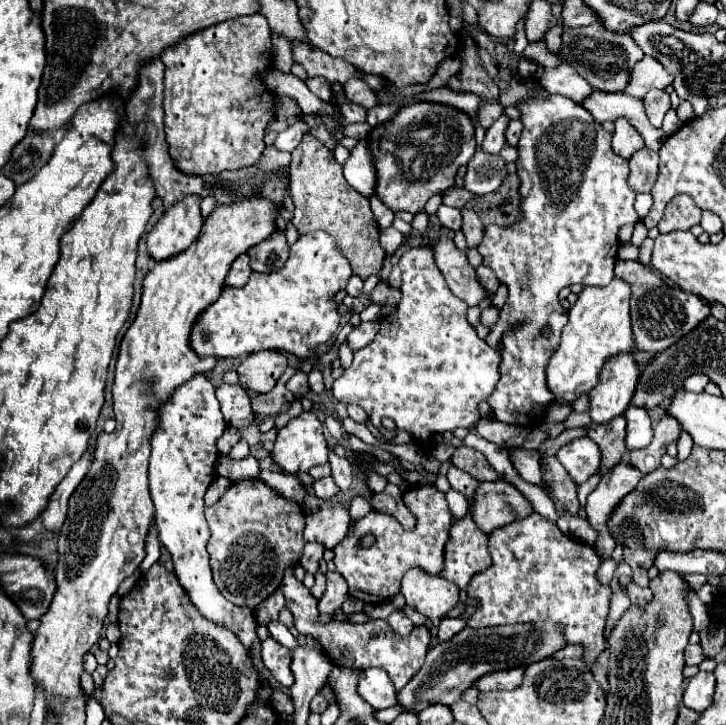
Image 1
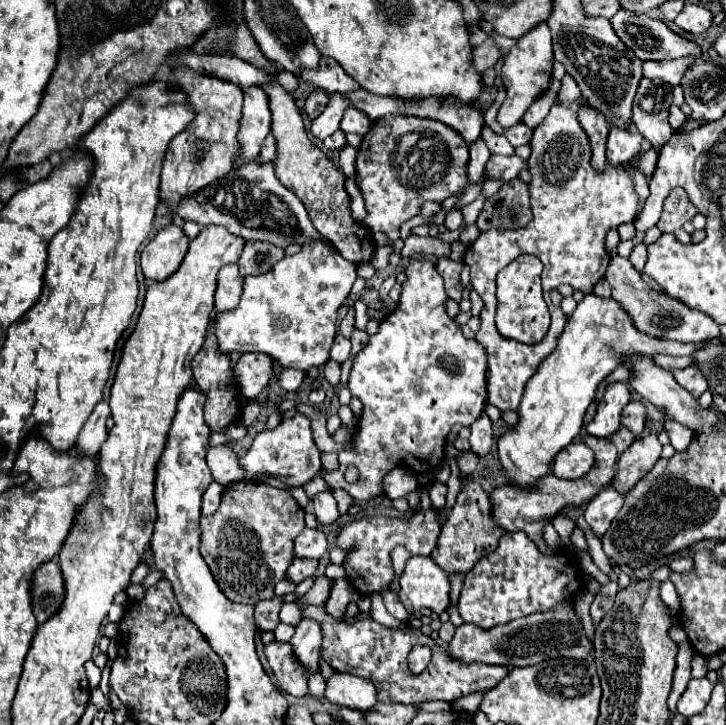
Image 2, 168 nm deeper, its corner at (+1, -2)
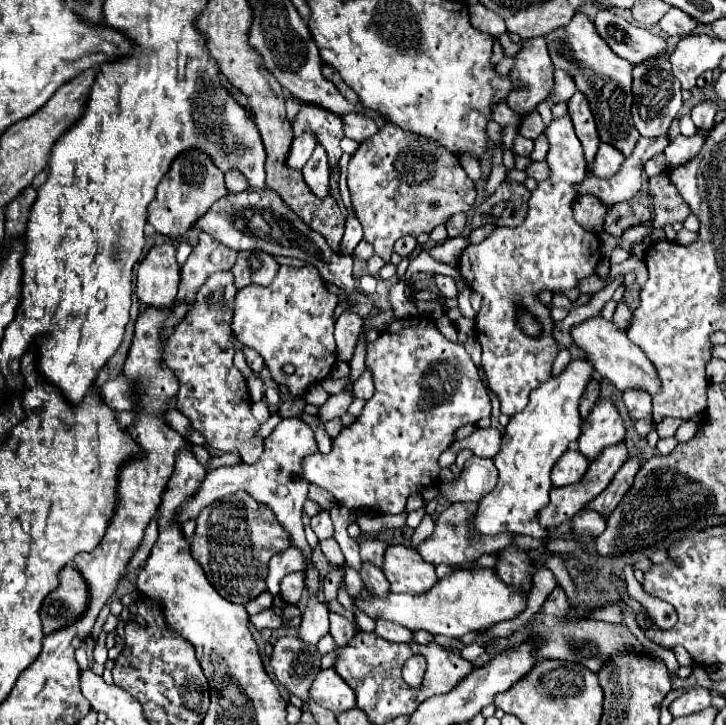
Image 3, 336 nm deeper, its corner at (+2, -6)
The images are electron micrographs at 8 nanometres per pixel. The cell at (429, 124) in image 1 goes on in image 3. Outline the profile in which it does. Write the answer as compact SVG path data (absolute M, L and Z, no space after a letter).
M386 121L376 135L360 143L348 163L348 187L356 217L364 227L364 239L374 245L376 255L390 263L392 245L404 237L430 233L452 215L468 211L476 201L474 181L460 167L454 153L434 139L404 131Z

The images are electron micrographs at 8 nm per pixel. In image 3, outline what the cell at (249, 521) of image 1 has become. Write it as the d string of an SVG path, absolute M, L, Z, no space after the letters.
M238 491L230 495L228 499L218 499L216 503L204 507L196 519L196 533L192 537L192 557L202 565L210 585L228 601L246 605L248 601L256 599L260 593L266 591L266 575L268 575L268 561L278 551L284 551L290 547L290 533L278 523L276 515L264 507L262 503L256 503L246 491Z

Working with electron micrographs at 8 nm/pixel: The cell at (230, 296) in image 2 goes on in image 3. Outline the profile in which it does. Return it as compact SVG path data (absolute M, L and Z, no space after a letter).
M232 271L210 275L208 283L204 283L200 289L196 305L170 335L164 359L180 379L178 411L190 419L192 427L206 437L212 449L224 453L238 451L244 463L254 463L264 449L262 439L256 437L260 423L250 413L252 401L246 379L232 363L234 345L228 331L228 323L234 313L236 291L238 289L234 287Z

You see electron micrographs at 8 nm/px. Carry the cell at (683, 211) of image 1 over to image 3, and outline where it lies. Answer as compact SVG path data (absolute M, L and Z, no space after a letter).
M666 173L650 177L650 193L654 195L654 227L662 229L676 221L684 221L692 211L684 203L678 189L668 181Z

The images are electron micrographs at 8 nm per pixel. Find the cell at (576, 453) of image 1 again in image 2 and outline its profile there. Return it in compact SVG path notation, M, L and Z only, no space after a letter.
M569 443L553 461L553 475L559 479L581 479L593 467L593 451L585 443Z

